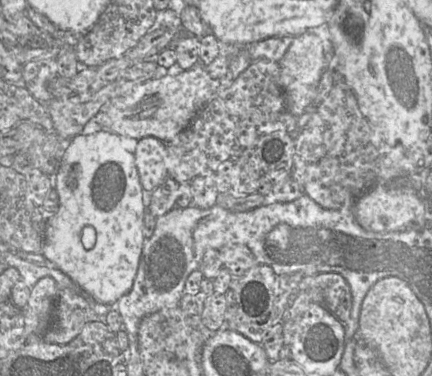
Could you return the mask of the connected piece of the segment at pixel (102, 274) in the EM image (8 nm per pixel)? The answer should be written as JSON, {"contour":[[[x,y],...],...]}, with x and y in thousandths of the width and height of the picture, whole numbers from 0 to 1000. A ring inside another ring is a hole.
{"contour":[[[245,343],[201,362],[178,359],[150,380],[130,471],[130,511],[137,556],[106,585],[97,678],[220,798],[266,809],[306,766],[336,646],[338,551],[310,410],[285,394],[275,359]]]}

